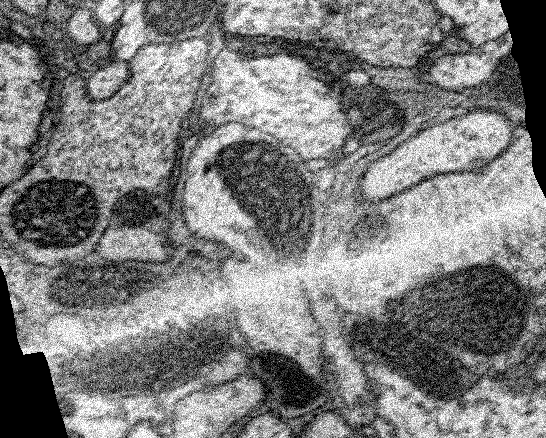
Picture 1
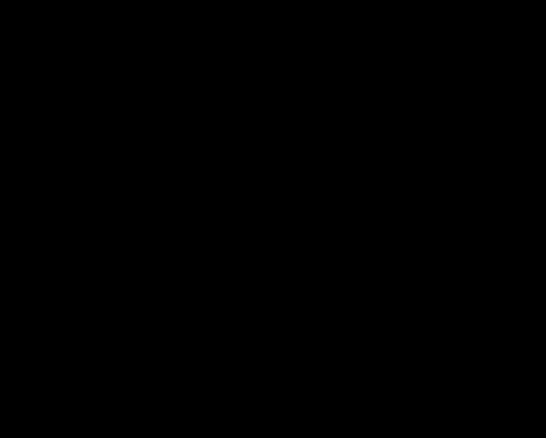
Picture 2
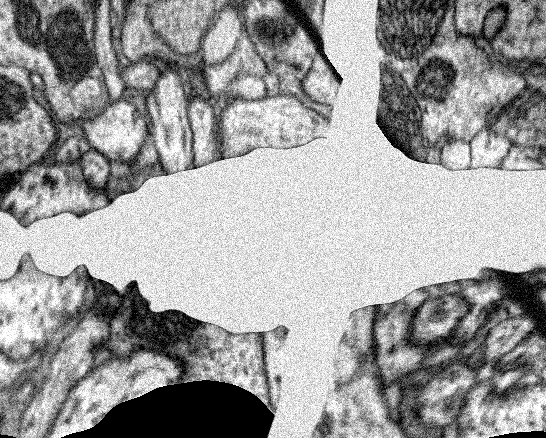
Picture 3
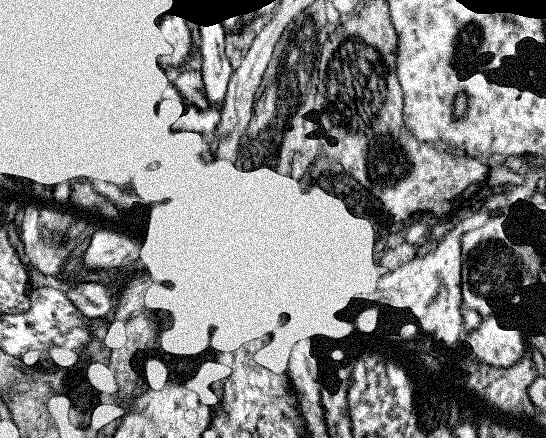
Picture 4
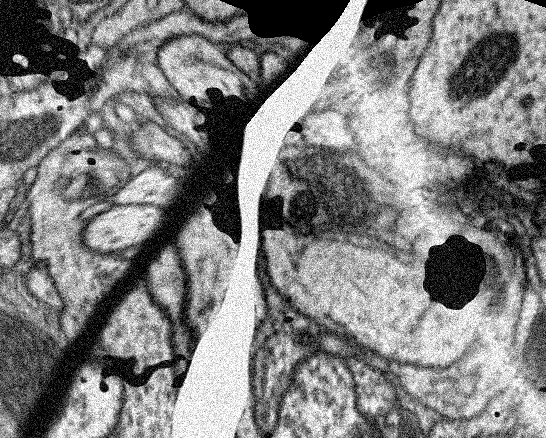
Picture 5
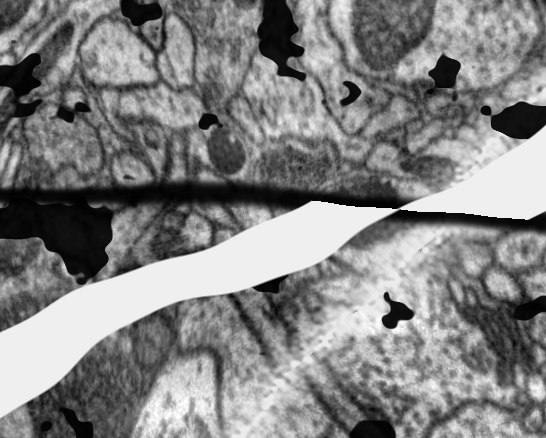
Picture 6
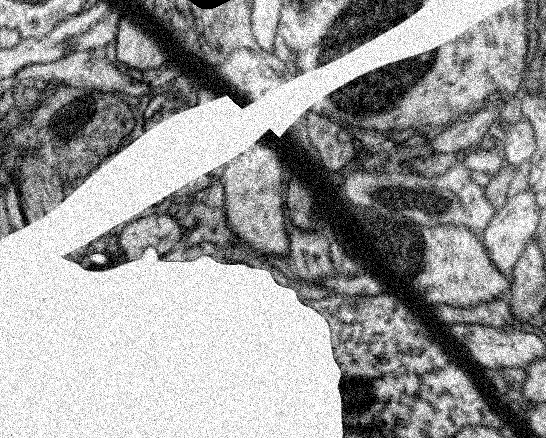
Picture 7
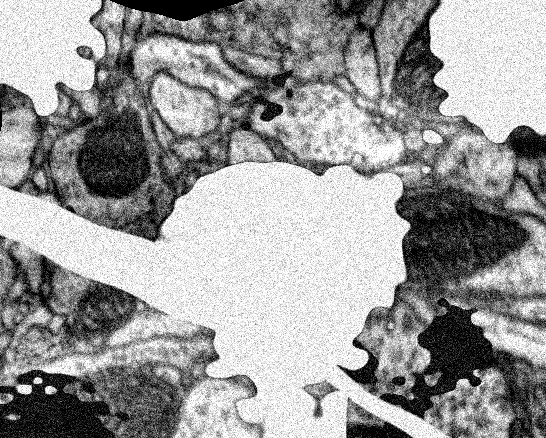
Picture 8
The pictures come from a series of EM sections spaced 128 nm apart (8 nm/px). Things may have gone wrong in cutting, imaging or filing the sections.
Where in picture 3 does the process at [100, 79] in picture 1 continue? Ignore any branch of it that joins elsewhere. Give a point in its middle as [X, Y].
[488, 152]

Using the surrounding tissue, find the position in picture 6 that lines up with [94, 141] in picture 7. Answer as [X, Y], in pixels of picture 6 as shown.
[76, 172]

